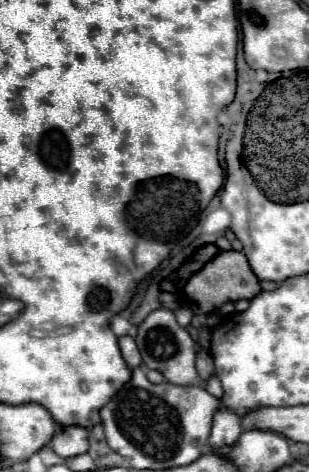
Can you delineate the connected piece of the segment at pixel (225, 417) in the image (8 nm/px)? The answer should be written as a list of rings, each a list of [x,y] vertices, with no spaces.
[[[218,409],[212,419],[212,431],[210,431],[210,445],[214,447],[228,447],[238,441],[242,433],[242,421],[236,413],[230,409]]]

